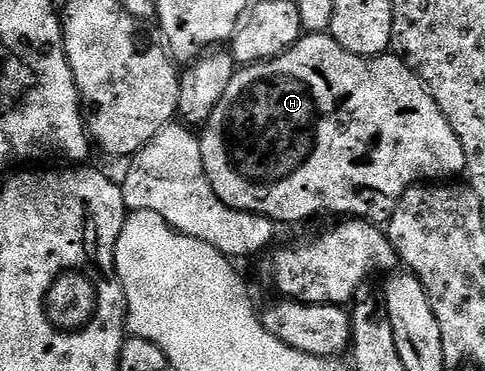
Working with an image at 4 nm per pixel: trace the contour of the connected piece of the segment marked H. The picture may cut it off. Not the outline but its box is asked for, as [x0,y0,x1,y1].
[199,33,467,225]

